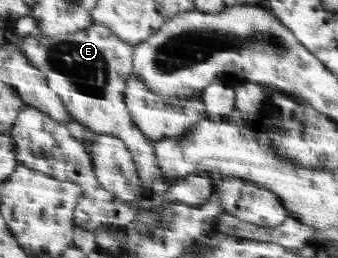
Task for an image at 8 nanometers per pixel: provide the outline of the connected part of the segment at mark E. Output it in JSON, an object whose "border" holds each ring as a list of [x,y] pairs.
{"border":[[[92,24],[85,30],[67,34],[31,31],[19,50],[44,74],[48,87],[59,95],[73,120],[96,133],[116,136],[127,145],[143,189],[147,188],[153,194],[165,194],[171,188],[160,171],[155,142],[133,122],[127,107],[124,90],[131,79],[135,46],[123,42],[108,27]]]}

